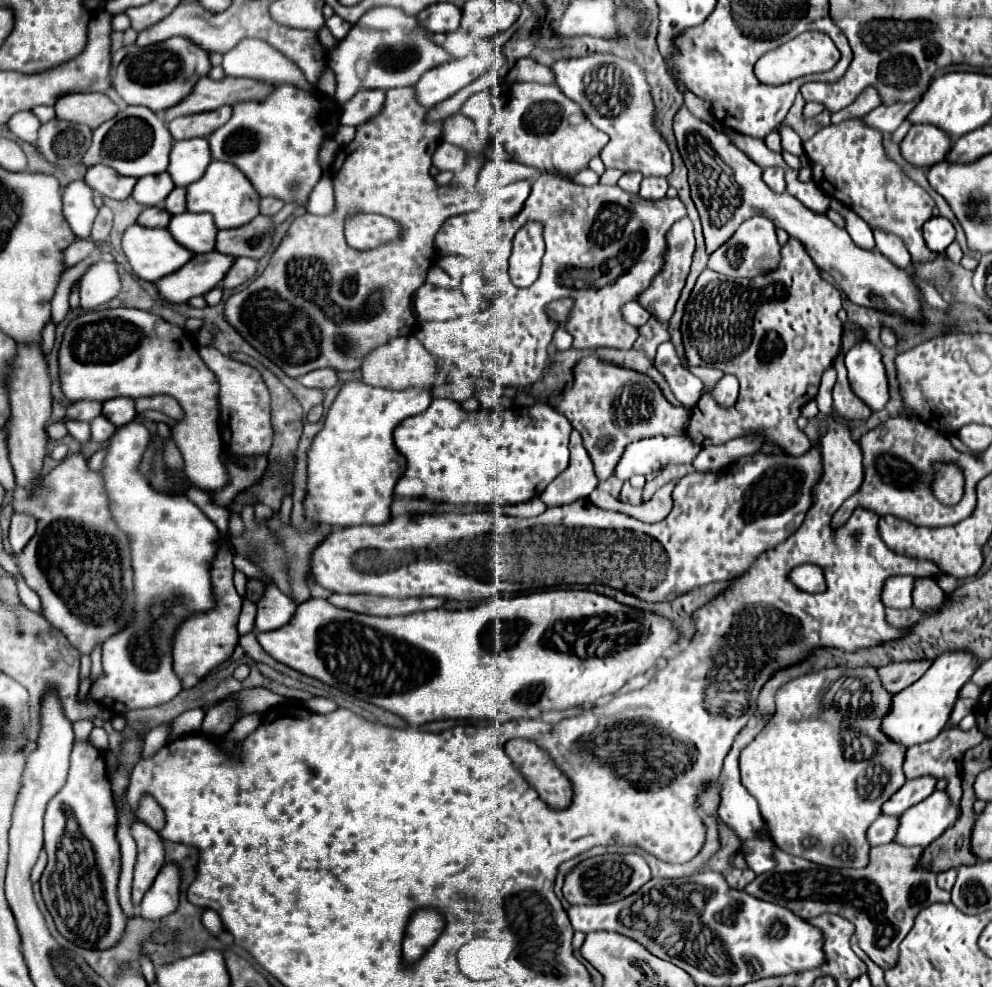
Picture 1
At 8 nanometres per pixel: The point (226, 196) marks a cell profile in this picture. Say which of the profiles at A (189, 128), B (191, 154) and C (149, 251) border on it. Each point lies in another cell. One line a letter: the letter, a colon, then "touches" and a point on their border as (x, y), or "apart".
A: apart
B: touches (202, 175)
C: apart

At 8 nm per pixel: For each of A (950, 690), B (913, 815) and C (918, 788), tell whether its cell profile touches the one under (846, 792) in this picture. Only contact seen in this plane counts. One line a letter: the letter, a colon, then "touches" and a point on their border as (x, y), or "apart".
A: touches (882, 729)
B: apart
C: touches (892, 796)

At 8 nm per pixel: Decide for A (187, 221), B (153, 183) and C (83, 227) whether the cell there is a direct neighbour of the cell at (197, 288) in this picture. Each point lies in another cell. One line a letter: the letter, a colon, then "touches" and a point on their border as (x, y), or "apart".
A: touches (205, 252)
B: apart
C: apart

